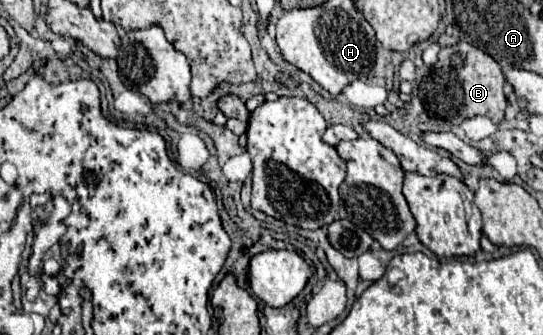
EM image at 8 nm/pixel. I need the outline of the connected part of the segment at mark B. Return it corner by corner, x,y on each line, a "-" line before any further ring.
458,41
452,47
440,49
436,65
432,65
428,75
420,83
420,99
428,113
452,125
460,125
464,119
474,115
486,115
494,123
500,123
508,105
502,91
504,81
506,79
500,65
488,53
466,41

